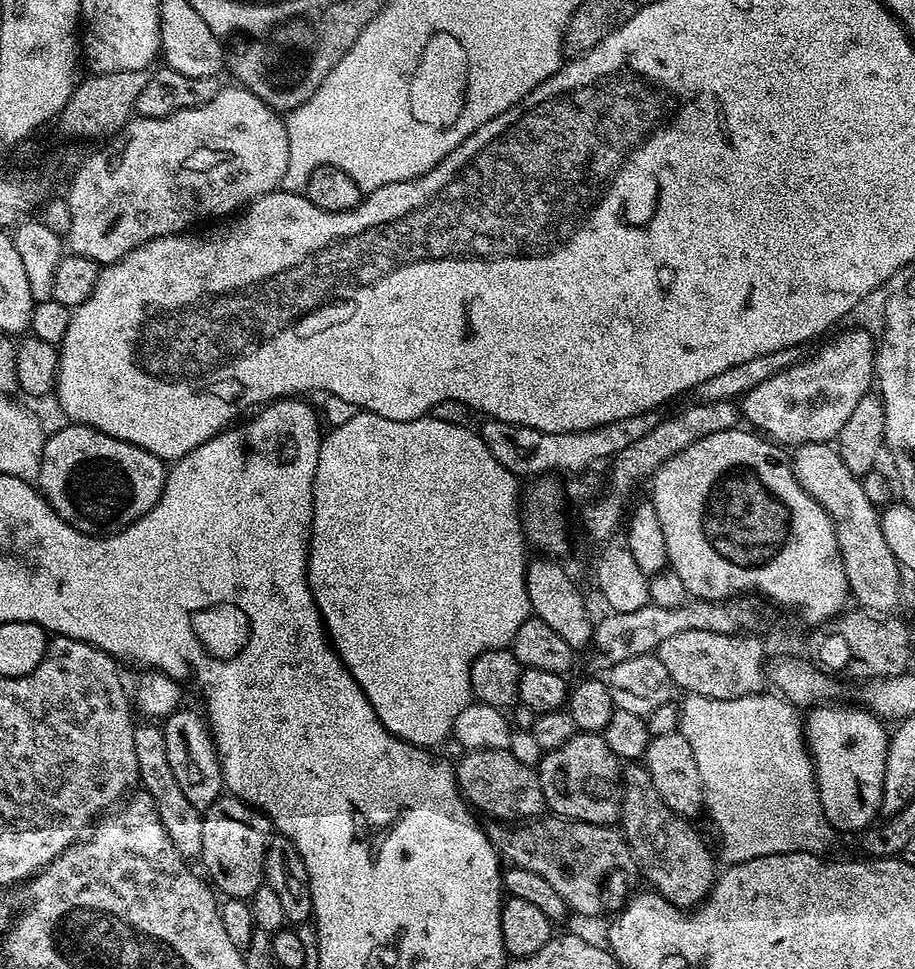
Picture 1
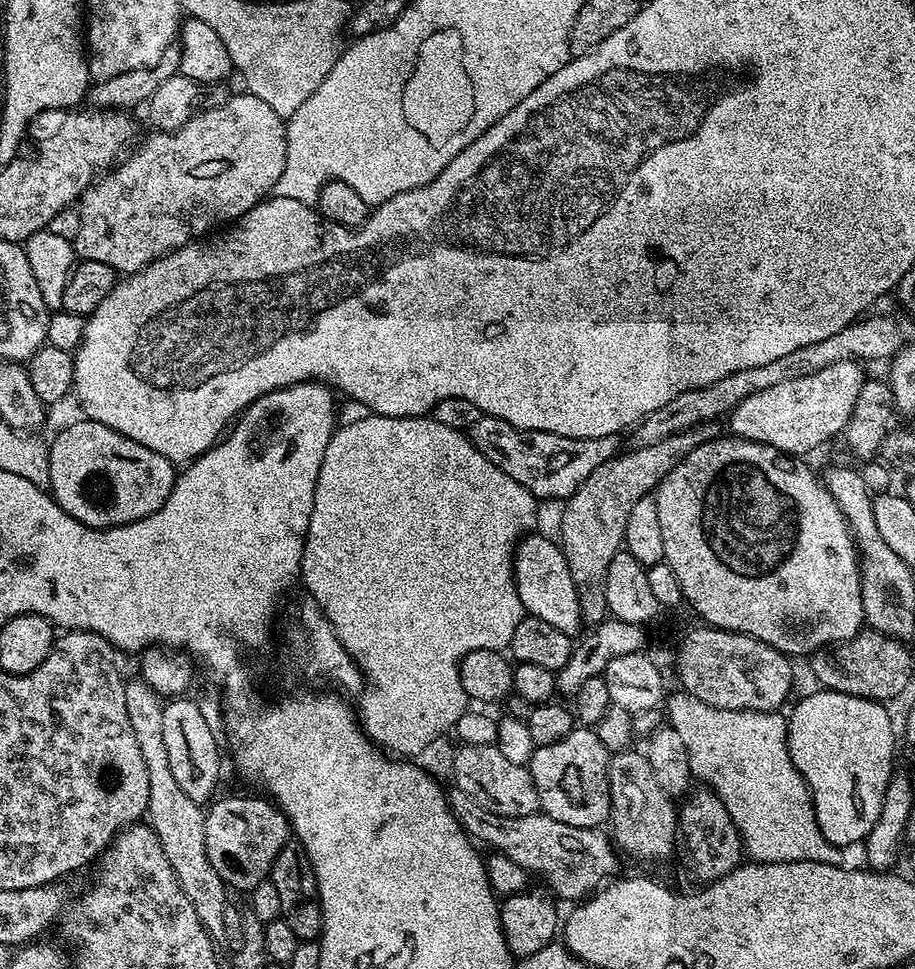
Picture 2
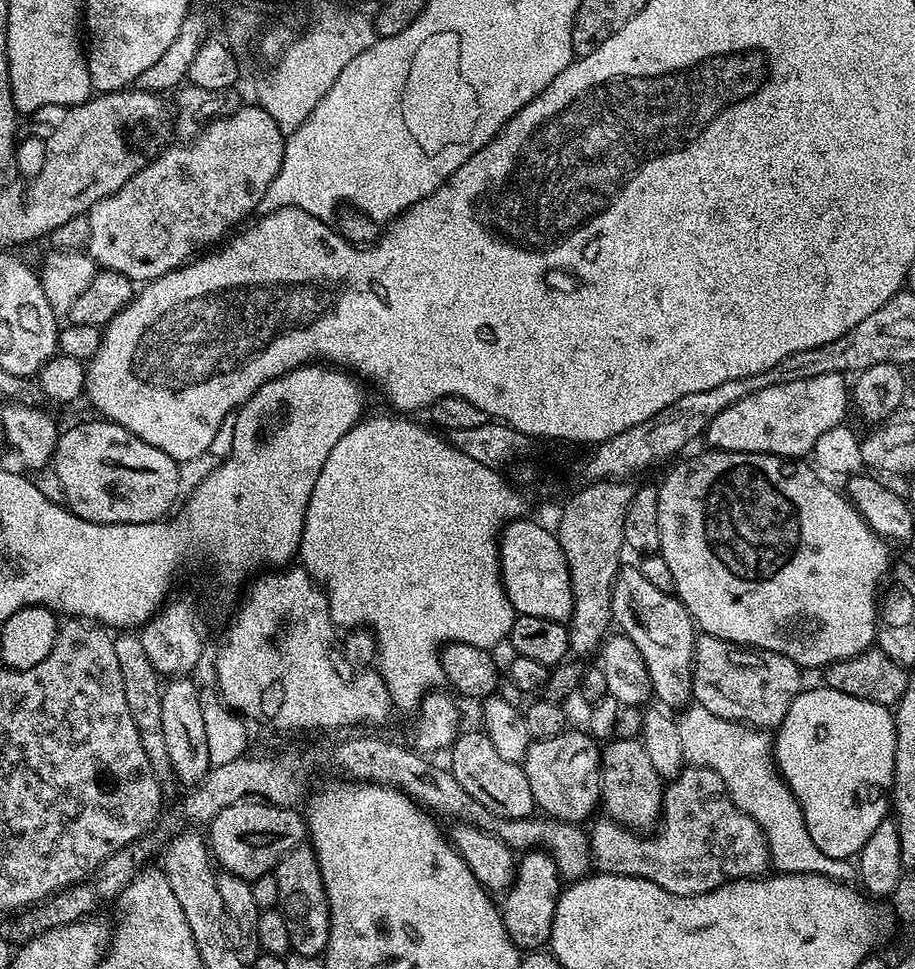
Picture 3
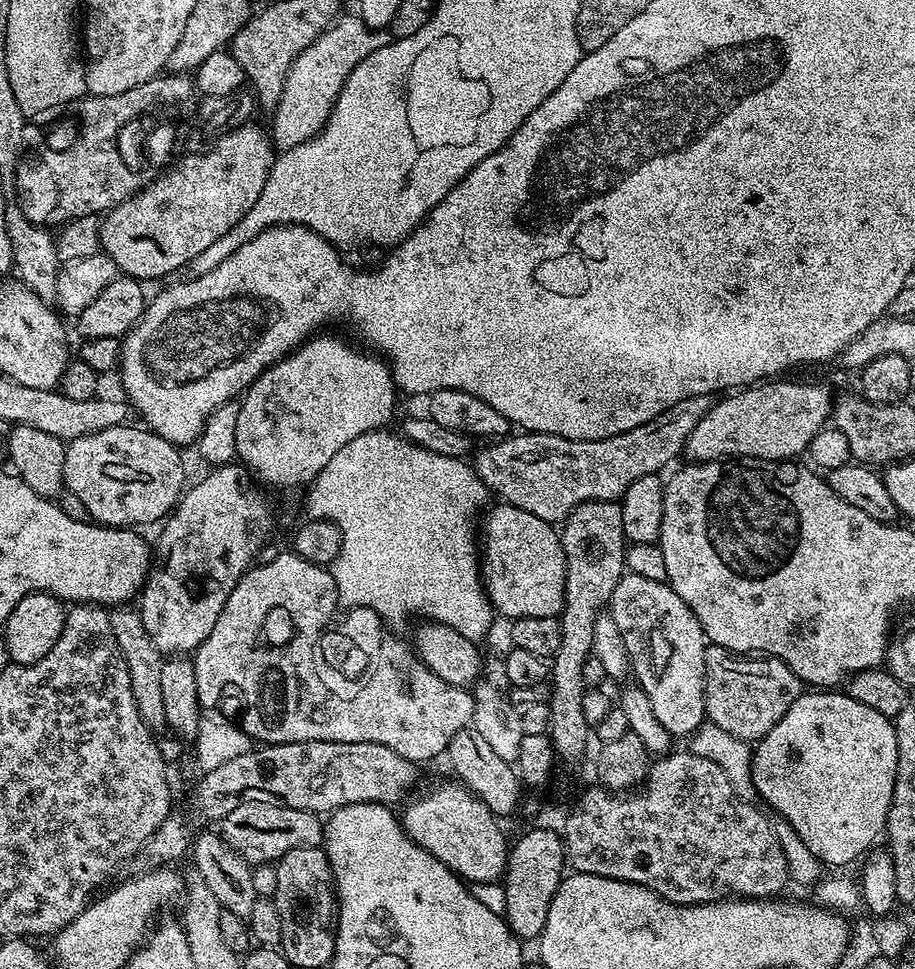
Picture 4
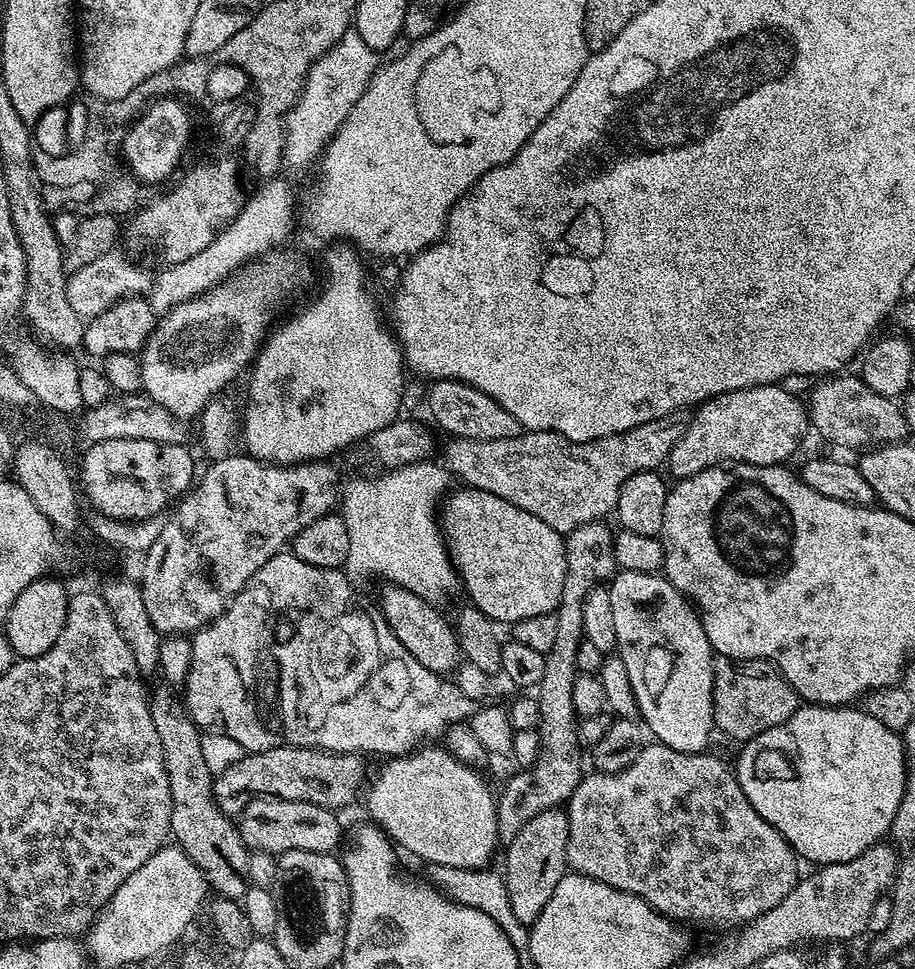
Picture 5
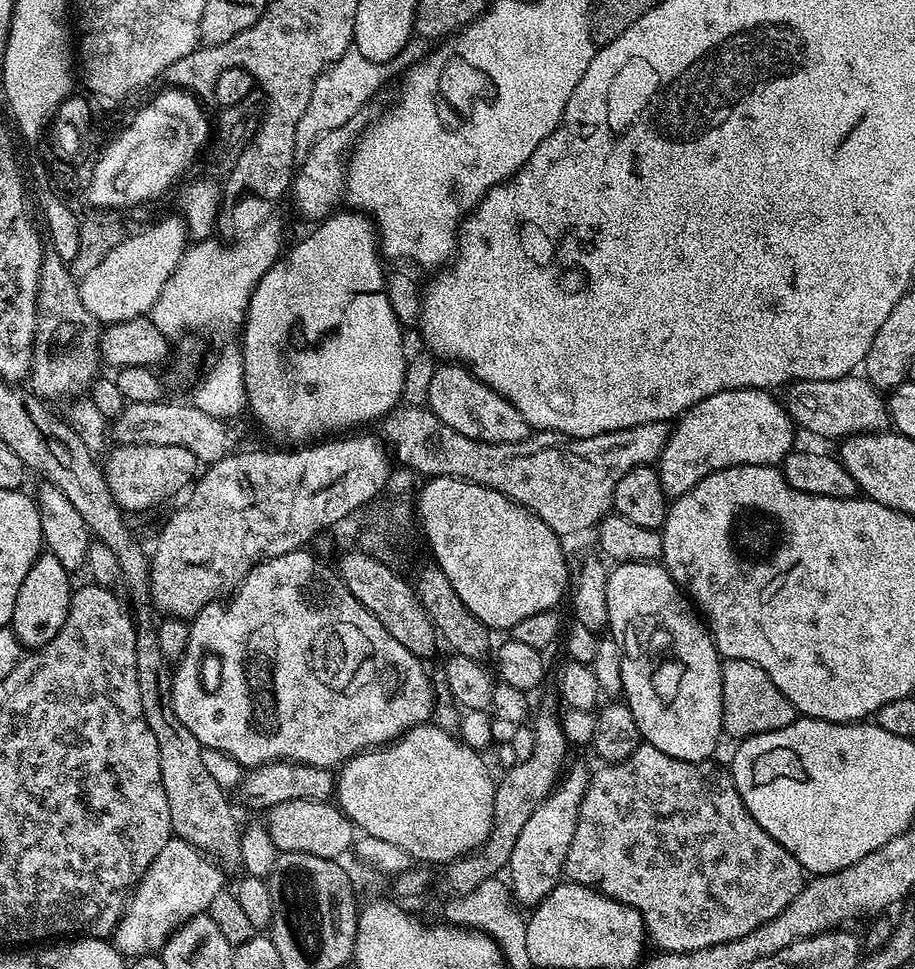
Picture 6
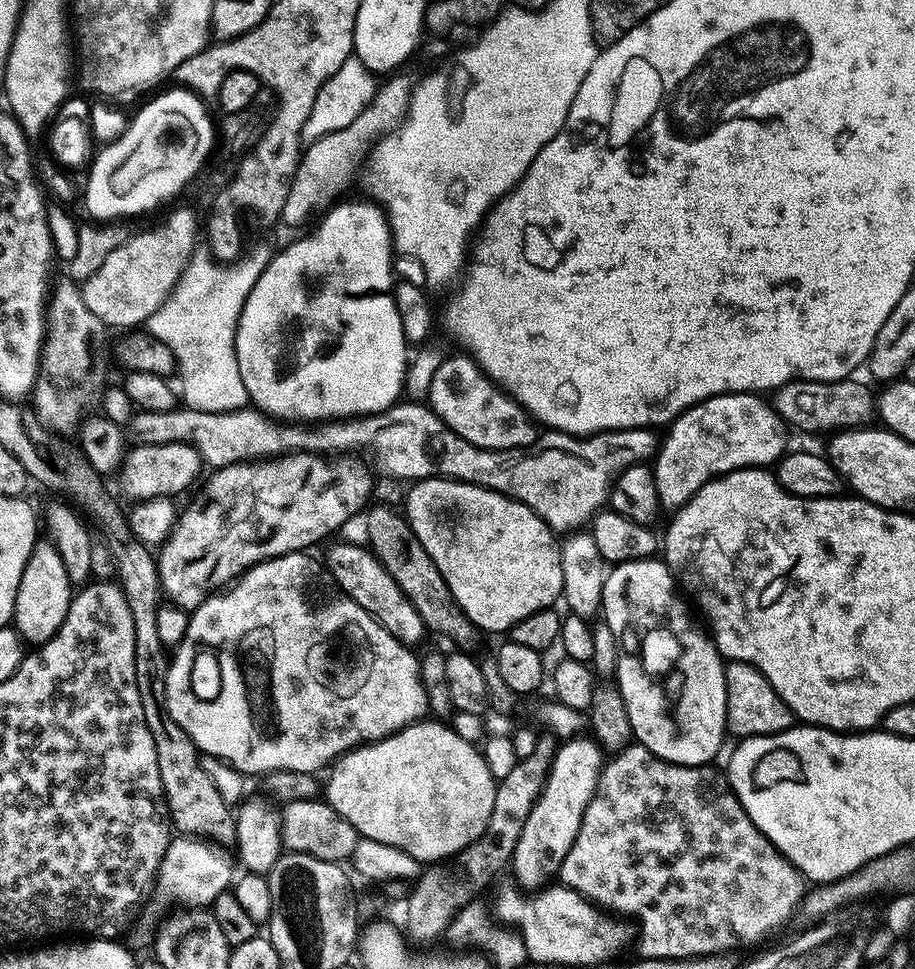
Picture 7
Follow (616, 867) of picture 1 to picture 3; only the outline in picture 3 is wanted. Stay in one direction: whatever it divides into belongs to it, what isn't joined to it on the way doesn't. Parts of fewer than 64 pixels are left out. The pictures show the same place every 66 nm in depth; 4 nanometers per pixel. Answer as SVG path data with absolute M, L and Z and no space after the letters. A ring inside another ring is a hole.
M360 736L357 740L344 740L334 745L332 764L340 771L341 777L398 788L425 809L450 816L454 822L473 824L475 828L496 836L507 848L547 852L554 858L556 869L565 881L583 880L593 871L592 848L588 844L588 832L583 827L551 818L508 819L492 813L458 784L458 779L447 767L439 768L428 761L431 759L427 755L409 748L403 748L392 740L383 740L380 736Z

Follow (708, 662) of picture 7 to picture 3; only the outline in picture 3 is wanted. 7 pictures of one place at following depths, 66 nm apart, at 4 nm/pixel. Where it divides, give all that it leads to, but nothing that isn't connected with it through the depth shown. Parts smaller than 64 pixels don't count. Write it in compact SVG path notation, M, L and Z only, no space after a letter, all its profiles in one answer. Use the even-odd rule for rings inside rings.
M624 566L621 567L614 582L612 618L615 627L623 635L628 636L630 642L634 642L634 646L638 646L638 654L642 656L642 662L646 662L646 670L650 674L655 699L660 699L661 701L657 701L669 709L676 707L679 709L681 706L687 705L692 700L692 662L696 659L698 629L692 615L684 609L684 603L677 600L673 593L658 590L647 578L642 578L639 567L628 568L628 566Z

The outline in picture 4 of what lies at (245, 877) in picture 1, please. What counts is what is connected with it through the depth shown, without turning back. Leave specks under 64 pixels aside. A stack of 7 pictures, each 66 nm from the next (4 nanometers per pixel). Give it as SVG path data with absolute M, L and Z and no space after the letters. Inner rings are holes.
M245 798L222 821L222 835L250 866L272 864L290 850L319 848L324 842L325 821L315 812L294 810L272 798Z

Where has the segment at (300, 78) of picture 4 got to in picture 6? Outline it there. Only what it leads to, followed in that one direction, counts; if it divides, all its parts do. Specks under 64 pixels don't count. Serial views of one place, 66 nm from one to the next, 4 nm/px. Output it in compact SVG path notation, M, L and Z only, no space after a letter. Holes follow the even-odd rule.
M355 50L343 52L333 64L314 82L314 94L310 94L308 108L295 127L295 154L303 159L311 146L326 132L348 122L354 114L361 111L372 100L372 95L384 84L384 79L392 72L393 65L375 64L370 58Z

